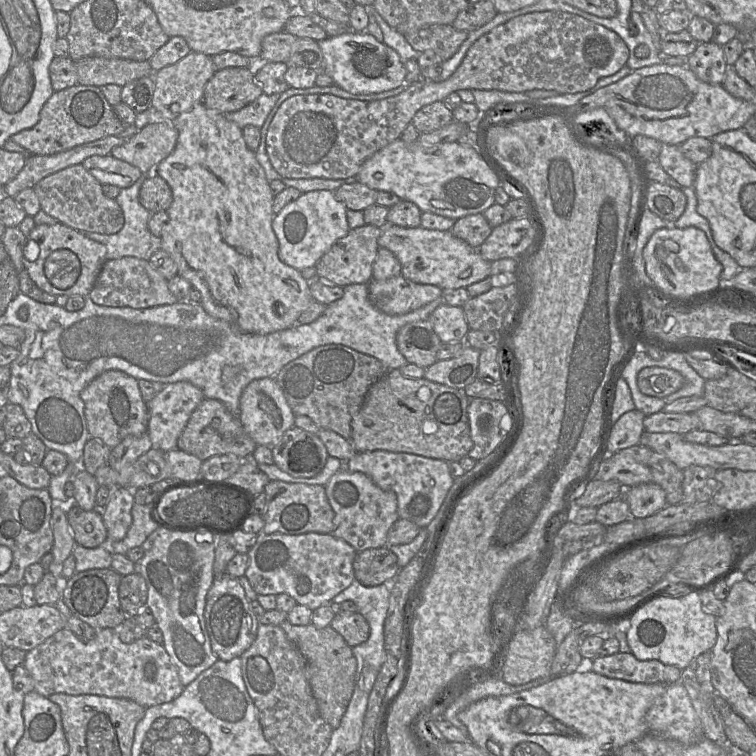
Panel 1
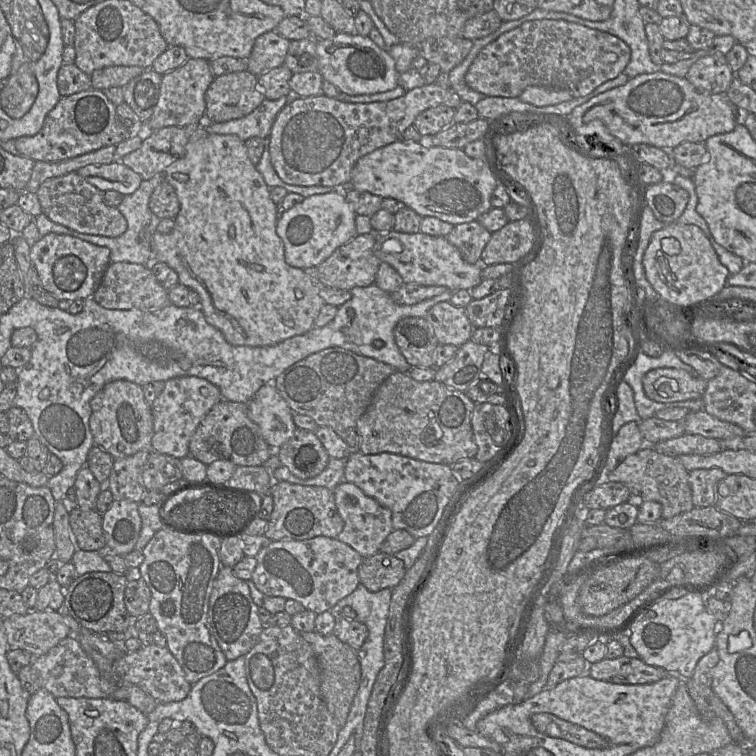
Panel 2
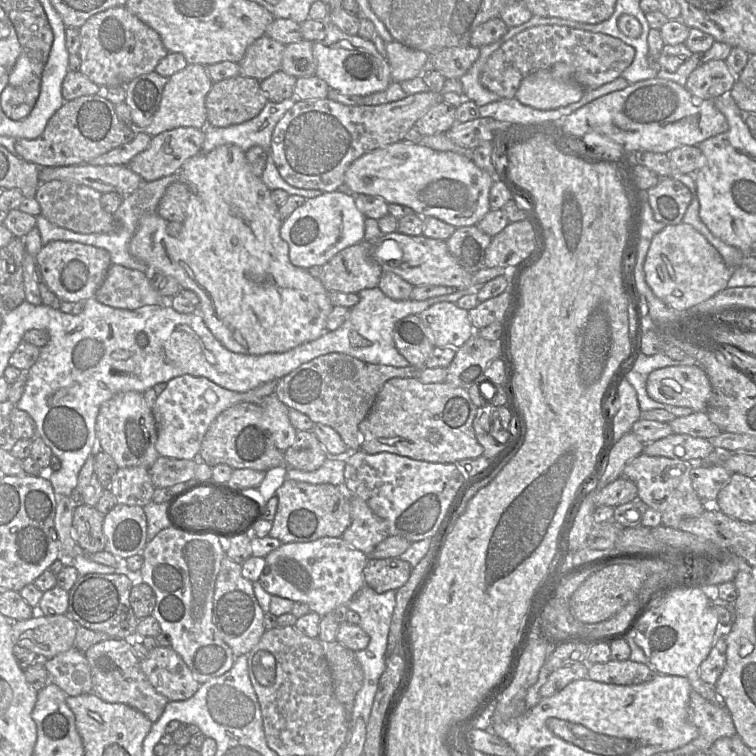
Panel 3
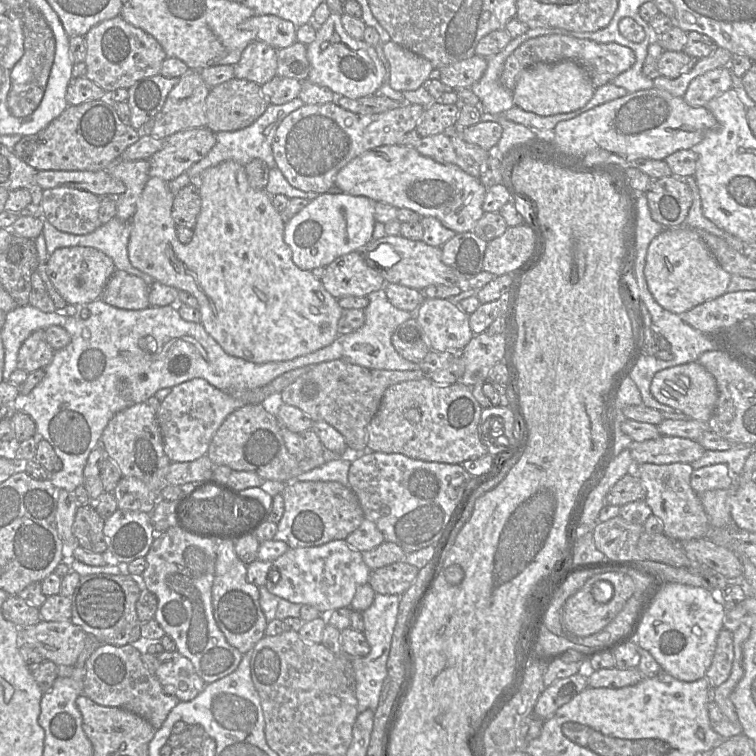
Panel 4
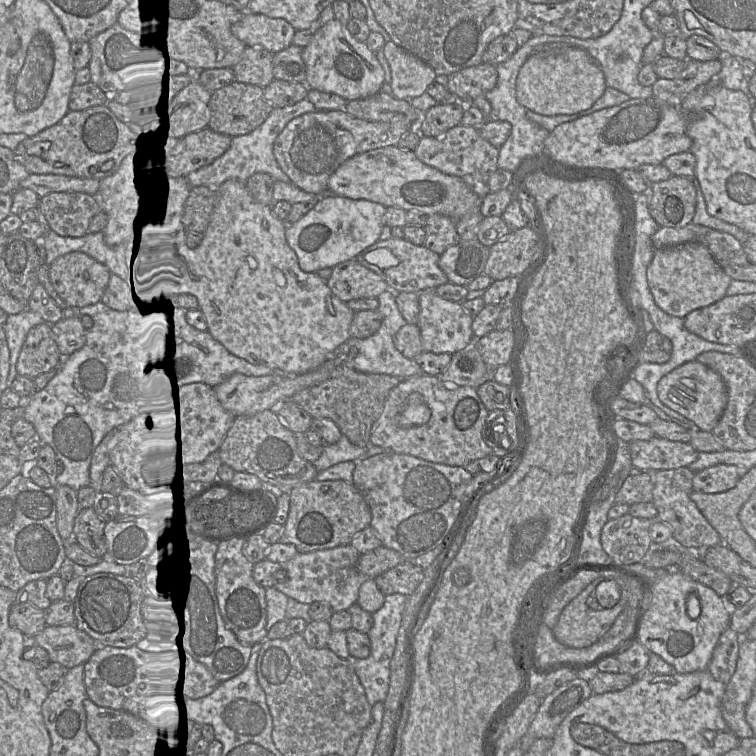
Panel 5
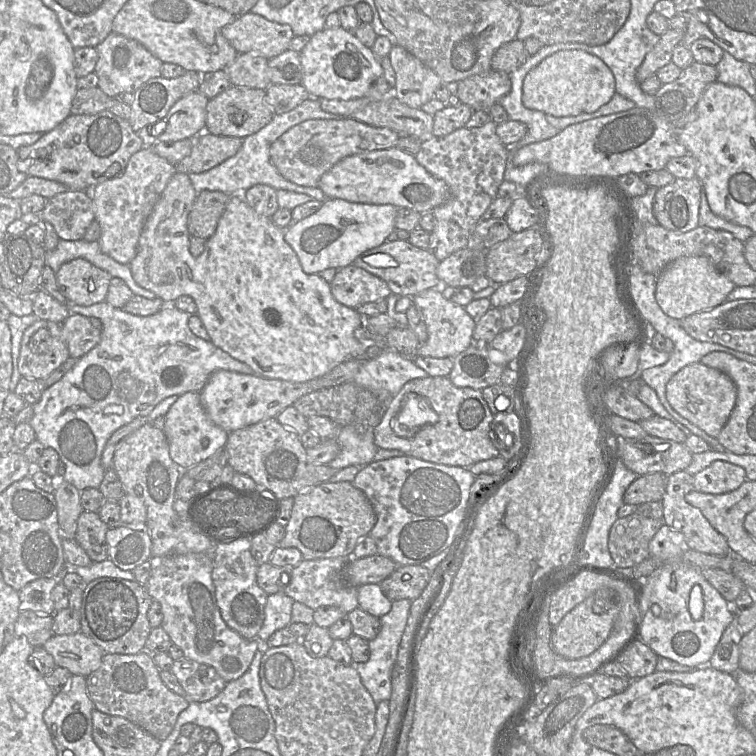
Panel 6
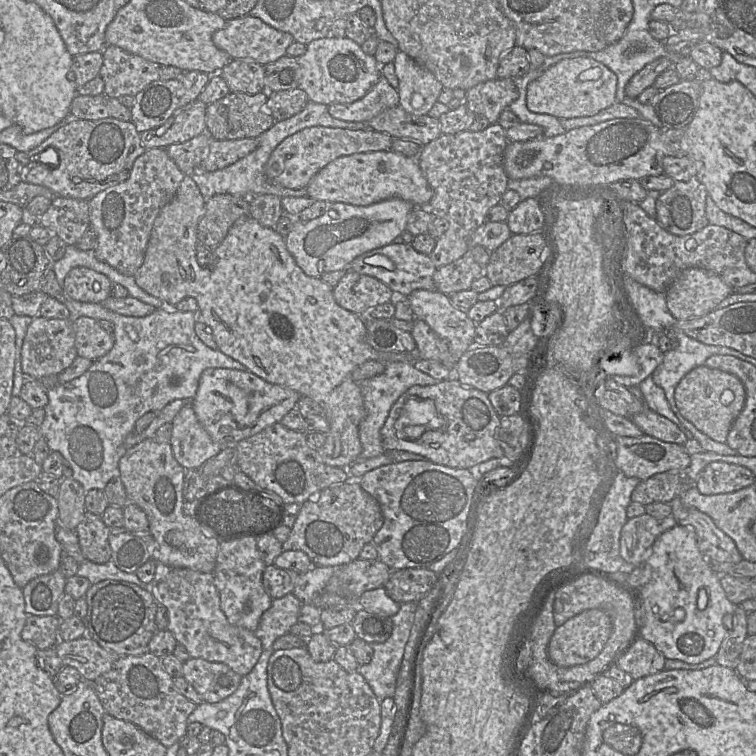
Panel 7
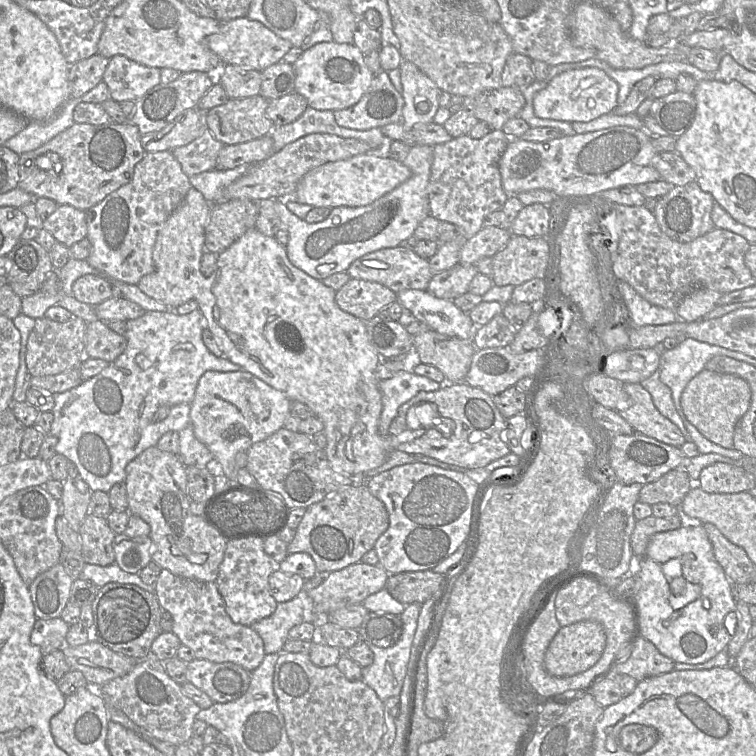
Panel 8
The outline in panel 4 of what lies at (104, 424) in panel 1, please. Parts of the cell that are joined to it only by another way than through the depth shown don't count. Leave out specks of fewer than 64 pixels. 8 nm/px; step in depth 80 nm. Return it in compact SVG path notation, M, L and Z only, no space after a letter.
M138 403L115 414L105 427L100 445L118 467L123 477L134 477L142 481L152 492L159 494L165 486L165 477L171 463L163 450L163 440L156 415L147 403Z

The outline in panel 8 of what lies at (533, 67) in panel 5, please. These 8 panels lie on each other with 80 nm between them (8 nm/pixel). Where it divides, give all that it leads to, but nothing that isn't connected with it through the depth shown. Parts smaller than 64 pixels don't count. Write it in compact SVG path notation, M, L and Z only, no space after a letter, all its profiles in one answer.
M597 67L570 69L547 81L534 97L533 109L540 118L569 123L589 122L610 113L618 106L618 84Z

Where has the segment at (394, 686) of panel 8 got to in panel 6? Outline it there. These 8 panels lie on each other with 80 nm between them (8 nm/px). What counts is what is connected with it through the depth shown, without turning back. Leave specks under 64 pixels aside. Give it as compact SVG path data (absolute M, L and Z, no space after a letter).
M412 600L392 601L391 610L380 617L381 630L376 638L369 641L370 658L367 662L353 662L351 665L358 671L362 683L369 691L376 704L389 700L392 693L391 673L397 658L402 635L407 625Z

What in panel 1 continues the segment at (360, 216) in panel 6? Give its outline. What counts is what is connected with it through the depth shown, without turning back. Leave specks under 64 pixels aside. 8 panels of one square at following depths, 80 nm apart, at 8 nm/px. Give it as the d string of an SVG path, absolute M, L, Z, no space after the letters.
M319 190L302 193L298 199L286 205L278 214L274 215L272 228L279 242L278 256L288 266L298 271L315 267L320 258L339 239L345 237L350 231L347 222L347 208L338 201L332 191Z

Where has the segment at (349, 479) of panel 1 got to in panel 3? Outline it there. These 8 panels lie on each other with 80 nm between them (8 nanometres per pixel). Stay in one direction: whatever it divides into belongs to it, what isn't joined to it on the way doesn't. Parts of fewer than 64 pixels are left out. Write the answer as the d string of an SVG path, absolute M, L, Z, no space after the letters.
M349 495L351 524L342 534L350 546L370 555L390 534L387 523L357 496Z

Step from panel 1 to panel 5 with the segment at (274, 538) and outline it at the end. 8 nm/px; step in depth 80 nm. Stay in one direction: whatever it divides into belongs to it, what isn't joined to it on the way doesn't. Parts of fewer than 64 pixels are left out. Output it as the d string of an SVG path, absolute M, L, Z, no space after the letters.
M343 545L330 549L297 553L290 560L280 563L285 571L285 579L273 587L298 602L312 604L327 603L333 612L347 610L357 603L359 589L369 578L357 569L361 554L351 545Z

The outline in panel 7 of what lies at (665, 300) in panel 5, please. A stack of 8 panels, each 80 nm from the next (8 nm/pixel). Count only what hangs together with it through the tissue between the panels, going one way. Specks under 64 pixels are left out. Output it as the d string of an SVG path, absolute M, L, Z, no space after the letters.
M702 268L683 270L665 291L666 304L677 320L704 316L734 289L718 275Z

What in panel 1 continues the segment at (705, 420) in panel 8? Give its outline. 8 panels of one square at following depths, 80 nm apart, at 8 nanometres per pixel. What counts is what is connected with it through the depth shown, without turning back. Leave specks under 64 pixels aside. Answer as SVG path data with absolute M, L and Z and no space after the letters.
M645 367L637 375L640 391L648 396L664 398L678 391L685 383L676 370L663 367Z

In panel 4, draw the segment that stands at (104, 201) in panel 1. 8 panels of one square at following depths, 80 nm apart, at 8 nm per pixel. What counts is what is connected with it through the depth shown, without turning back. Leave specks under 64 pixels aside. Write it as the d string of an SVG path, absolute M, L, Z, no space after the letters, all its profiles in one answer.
M69 187L43 190L40 207L43 220L61 232L85 235L101 226L97 195Z

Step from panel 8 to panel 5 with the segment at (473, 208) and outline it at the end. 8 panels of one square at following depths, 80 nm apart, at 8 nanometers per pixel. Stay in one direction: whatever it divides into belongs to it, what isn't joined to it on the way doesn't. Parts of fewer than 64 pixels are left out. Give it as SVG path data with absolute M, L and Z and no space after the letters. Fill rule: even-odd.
M460 124L436 137L421 137L414 154L424 164L460 177L481 199L490 193L489 178L498 169L499 148L485 140L478 127ZM440 214L428 215L423 228L426 232L424 246L438 255L443 254L448 247L461 241L457 233L455 220L448 216Z

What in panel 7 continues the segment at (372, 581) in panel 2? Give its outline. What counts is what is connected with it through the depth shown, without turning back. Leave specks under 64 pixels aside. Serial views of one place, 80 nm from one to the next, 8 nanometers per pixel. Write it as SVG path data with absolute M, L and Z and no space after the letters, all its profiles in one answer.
M429 568L393 570L384 585L387 594L398 603L418 602L434 587L438 574Z

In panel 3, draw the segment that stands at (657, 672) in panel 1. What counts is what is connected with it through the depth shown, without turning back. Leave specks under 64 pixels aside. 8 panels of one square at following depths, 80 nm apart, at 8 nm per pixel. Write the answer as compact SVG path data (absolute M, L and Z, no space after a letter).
M632 660L593 664L589 670L591 680L616 685L638 685L651 680L657 672L644 663Z

